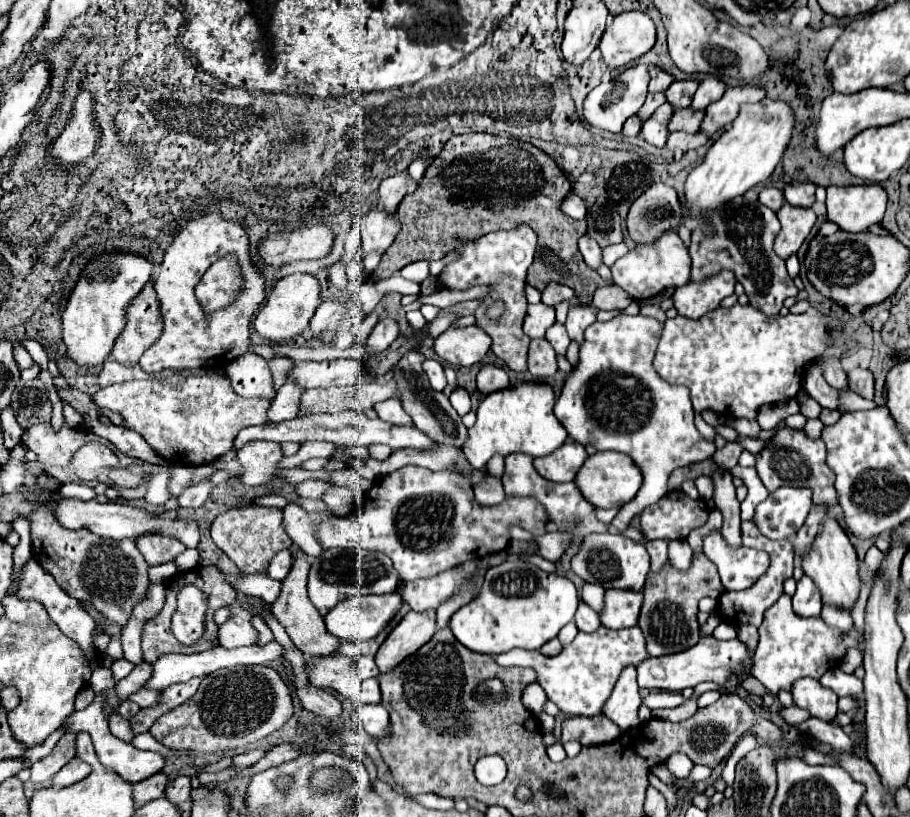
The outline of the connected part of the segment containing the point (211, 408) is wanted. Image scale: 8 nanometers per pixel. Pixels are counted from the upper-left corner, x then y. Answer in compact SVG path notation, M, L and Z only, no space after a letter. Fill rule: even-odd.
M211 372L203 376L169 376L161 380L135 380L101 388L93 396L95 404L109 408L123 418L123 426L139 432L147 444L167 462L177 466L211 464L231 450L231 442L241 428L265 424L271 400L239 396L227 374Z

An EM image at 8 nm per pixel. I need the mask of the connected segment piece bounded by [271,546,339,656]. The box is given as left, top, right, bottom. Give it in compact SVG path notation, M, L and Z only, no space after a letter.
M291 546L291 558L293 558L293 568L289 570L285 584L281 586L281 594L275 600L271 612L273 616L279 620L279 624L287 630L289 638L293 640L293 644L305 654L305 656L325 656L325 654L333 654L339 646L339 638L335 638L333 634L327 632L325 622L321 618L321 614L317 612L317 608L311 604L309 596L307 596L307 576L309 576L309 562L307 562L307 554L297 548Z

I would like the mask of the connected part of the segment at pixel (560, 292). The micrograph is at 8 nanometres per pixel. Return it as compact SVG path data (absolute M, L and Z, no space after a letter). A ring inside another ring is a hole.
M559 284L547 286L547 290L545 290L541 296L543 296L543 304L547 304L547 306L551 306L551 308L555 308L557 304L561 304L561 302L565 302L565 300L567 300L571 306L579 306L579 304L581 304L579 298L577 298L577 294L575 294L571 288L559 286Z

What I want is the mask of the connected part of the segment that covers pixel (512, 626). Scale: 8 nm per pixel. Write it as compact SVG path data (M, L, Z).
M507 560L487 570L479 598L459 608L451 616L449 628L465 648L479 654L495 656L511 648L539 650L573 620L577 606L577 588L569 578L547 574L523 560Z

